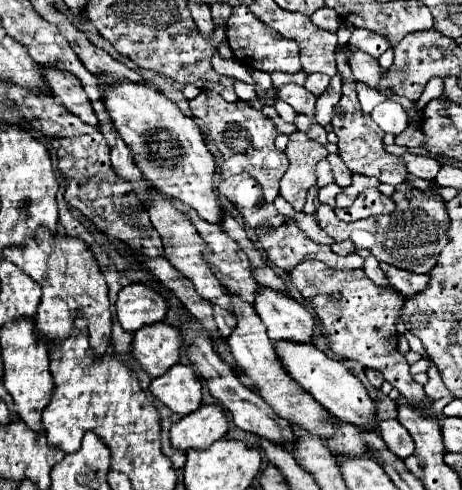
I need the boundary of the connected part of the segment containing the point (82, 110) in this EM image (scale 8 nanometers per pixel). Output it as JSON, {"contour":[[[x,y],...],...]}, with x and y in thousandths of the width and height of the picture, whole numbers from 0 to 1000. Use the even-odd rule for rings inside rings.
{"contour":[[[97,145],[97,161],[106,161],[106,178],[115,178],[115,198],[128,214],[136,214],[149,231],[167,235],[184,251],[214,259],[197,206],[162,153],[141,153],[141,145]]]}

